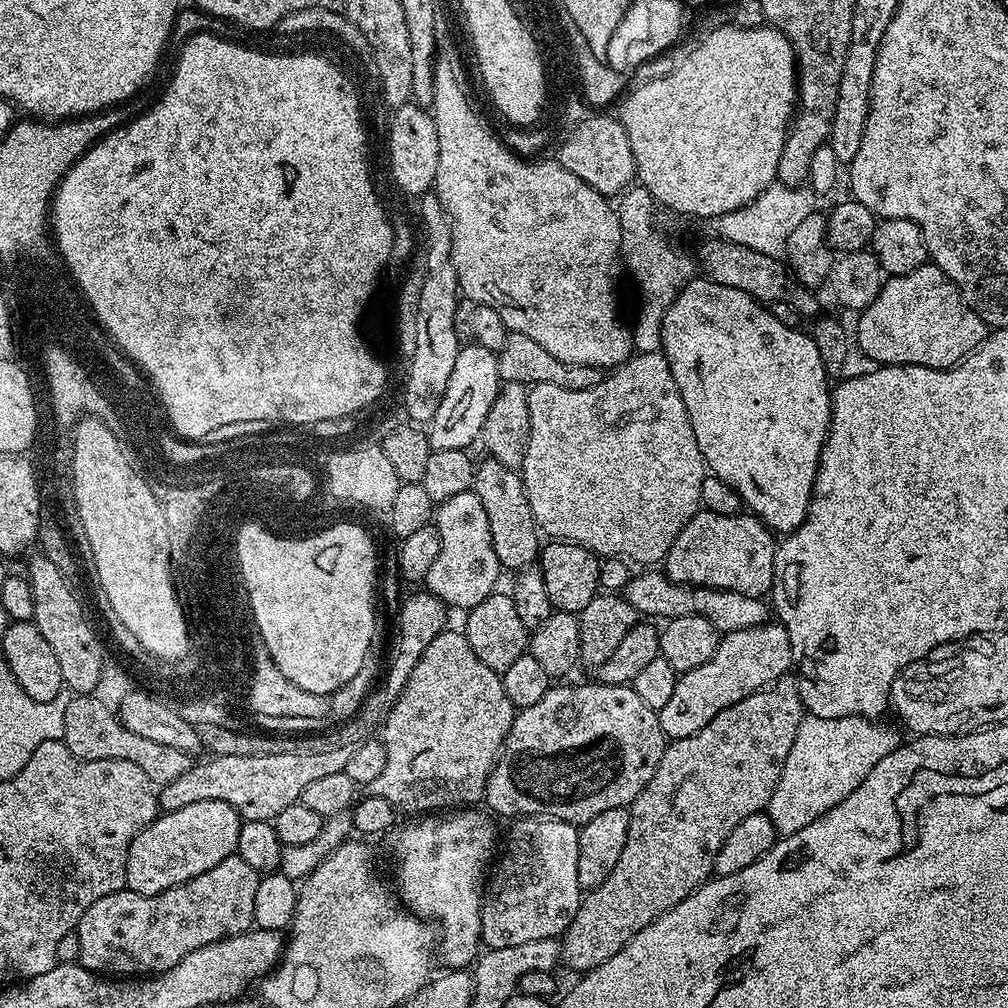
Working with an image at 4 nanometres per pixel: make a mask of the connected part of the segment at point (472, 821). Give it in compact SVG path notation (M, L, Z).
M468 806L443 814L424 814L413 819L416 821L406 825L396 836L395 887L409 912L438 925L442 933L438 952L444 955L449 969L468 968L482 948L480 905L486 891L486 877L493 863L496 828L487 811L476 811L480 810Z

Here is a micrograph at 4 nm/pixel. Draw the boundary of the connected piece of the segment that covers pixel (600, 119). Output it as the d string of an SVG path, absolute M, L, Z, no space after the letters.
M591 114L587 123L580 127L580 132L573 137L574 140L558 149L558 162L570 170L570 174L578 174L582 182L594 186L598 194L616 198L636 180L636 163L626 130L615 115L606 115L610 114Z

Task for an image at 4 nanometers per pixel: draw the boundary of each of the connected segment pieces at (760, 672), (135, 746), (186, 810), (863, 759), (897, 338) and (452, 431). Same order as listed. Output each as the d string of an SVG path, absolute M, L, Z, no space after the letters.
M779 622L723 633L718 650L714 650L714 658L702 662L702 666L694 670L679 673L670 702L658 709L665 737L669 741L681 740L702 730L702 726L706 726L710 718L722 714L726 706L734 706L734 702L742 702L742 698L750 698L750 694L775 684L777 678L792 667L790 638Z
M73 694L66 706L66 726L64 727L64 745L79 760L121 760L134 762L151 778L153 784L163 786L174 782L174 778L186 774L194 760L189 753L171 746L150 742L133 730L128 730L115 711L112 712L99 700L96 694Z
M221 800L194 802L190 806L182 806L182 810L157 815L156 820L150 822L150 826L143 828L130 842L130 850L126 854L127 891L153 896L190 882L190 878L198 878L198 874L206 874L206 870L218 866L218 862L235 853L241 823L242 817L236 813L234 806Z
M805 715L804 720L798 726L794 734L794 746L790 746L790 754L786 754L786 766L778 778L778 786L774 786L774 794L770 798L766 815L774 822L777 833L780 836L789 836L802 826L810 826L814 818L822 818L842 798L854 794L858 786L862 786L862 778L886 758L898 747L898 739L888 728L883 728L880 722L873 722L866 716L847 716L846 718L818 718L817 716Z
M927 263L905 276L888 276L870 306L855 317L854 344L877 365L917 364L953 368L988 335L989 325L965 300L937 264Z
M475 342L465 343L458 358L454 358L454 371L450 373L450 382L446 382L446 394L427 425L430 446L438 450L471 449L471 444L480 440L488 408L494 406L494 398L500 392L501 383L496 353Z

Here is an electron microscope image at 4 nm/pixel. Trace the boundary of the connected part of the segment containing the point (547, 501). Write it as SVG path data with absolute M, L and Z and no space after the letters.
M663 351L636 352L628 357L625 364L611 369L598 383L590 386L590 390L566 390L562 386L549 384L531 385L528 388L528 401L530 402L530 438L524 455L522 477L526 498L539 531L552 540L567 540L569 544L581 544L601 558L619 556L633 565L659 565L668 555L670 546L674 546L674 538L678 538L682 526L686 526L686 522L690 522L690 518L701 511L700 495L706 475L702 450L698 450L698 438L694 438L694 430L686 414L686 402L682 402L678 382L674 382L674 374L670 374L670 362L666 362Z

